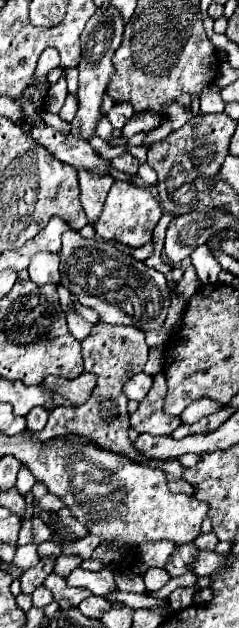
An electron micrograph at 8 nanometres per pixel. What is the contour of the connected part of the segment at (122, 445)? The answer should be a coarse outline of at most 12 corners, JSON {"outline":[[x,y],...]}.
{"outline":[[96,323],[82,341],[96,389],[50,411],[34,441],[76,433],[132,457],[124,383],[148,359],[144,333]]}

